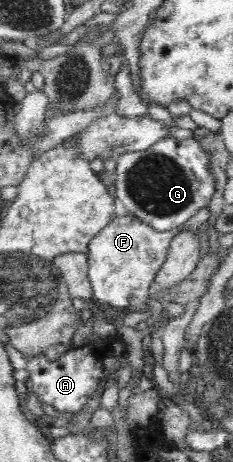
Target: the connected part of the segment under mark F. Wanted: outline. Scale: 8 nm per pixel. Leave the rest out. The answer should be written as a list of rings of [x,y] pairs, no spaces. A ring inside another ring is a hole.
[[[205,207],[186,220],[181,226],[173,230],[157,231],[147,224],[143,224],[137,217],[127,212],[116,212],[111,222],[91,242],[88,250],[88,277],[93,289],[93,296],[97,303],[107,302],[113,308],[137,308],[137,306],[149,306],[150,316],[146,319],[147,328],[151,337],[149,352],[156,360],[153,372],[155,383],[162,394],[162,399],[180,392],[179,386],[169,380],[169,374],[161,366],[163,360],[164,346],[161,331],[170,320],[162,303],[153,300],[149,296],[152,282],[158,270],[166,261],[170,243],[174,236],[185,232],[185,230],[196,230],[211,218],[211,208]]]

